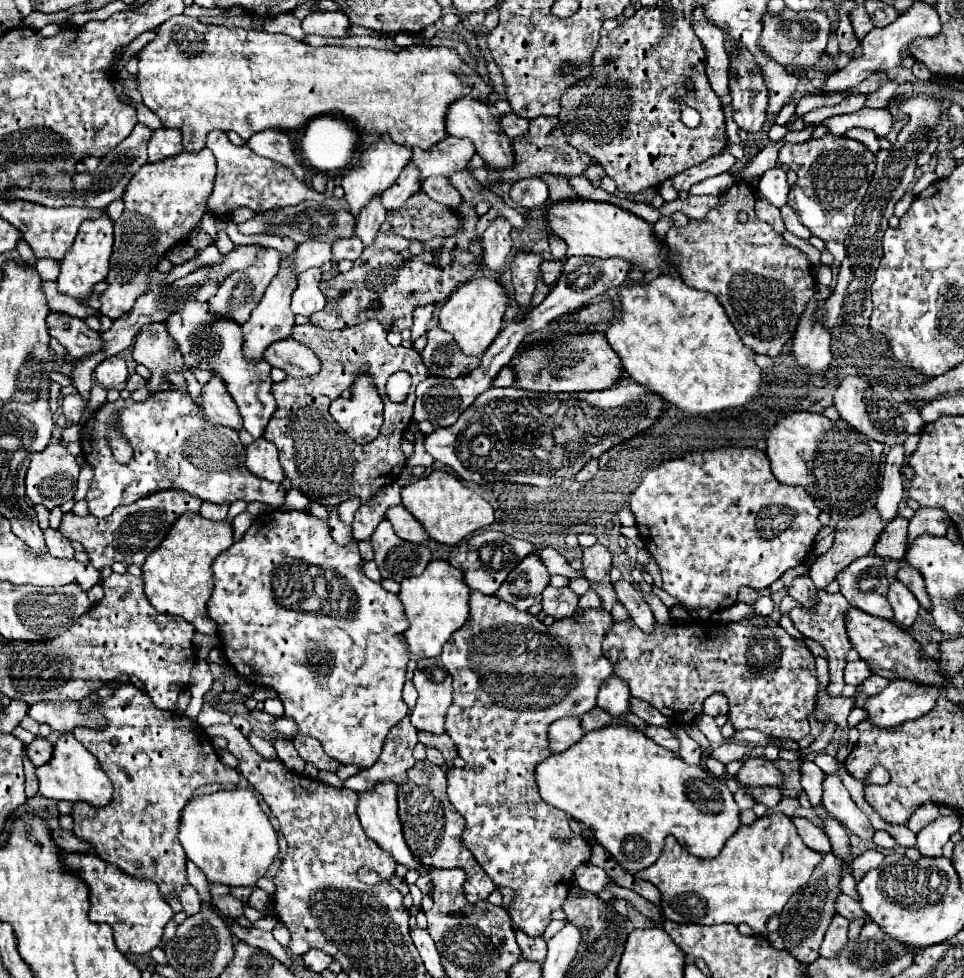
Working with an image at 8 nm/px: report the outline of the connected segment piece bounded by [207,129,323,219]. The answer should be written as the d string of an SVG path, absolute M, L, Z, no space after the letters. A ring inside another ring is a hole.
M219 129L213 131L207 137L207 147L213 151L217 159L217 179L215 179L215 189L207 203L207 211L213 213L217 219L225 215L227 219L231 219L231 213L237 207L249 207L253 211L269 211L269 209L299 205L307 199L315 199L315 201L323 199L309 185L301 183L289 167L277 161L259 157L247 145L241 145L241 147L233 145L225 131L219 131Z

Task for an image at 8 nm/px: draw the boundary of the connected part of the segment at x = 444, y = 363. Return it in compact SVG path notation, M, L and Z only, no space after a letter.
M439 325L427 331L427 347L423 349L421 357L431 375L451 379L467 375L479 363L479 357L465 355L455 343L453 335L441 331Z

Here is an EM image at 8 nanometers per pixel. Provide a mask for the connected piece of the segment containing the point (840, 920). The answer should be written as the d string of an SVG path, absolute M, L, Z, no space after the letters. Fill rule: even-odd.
M835 913L833 919L831 919L831 925L825 933L825 939L821 943L821 949L819 949L821 957L837 955L837 951L847 943L847 927L849 927L847 919L843 915Z

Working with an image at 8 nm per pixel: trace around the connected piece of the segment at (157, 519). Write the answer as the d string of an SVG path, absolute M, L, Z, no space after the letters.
M169 489L169 491L159 491L159 493L153 493L145 499L139 499L137 503L131 503L131 505L121 505L113 511L113 515L105 517L105 519L97 519L93 515L87 515L87 517L77 517L73 513L67 513L63 515L63 523L61 523L61 533L67 537L67 539L73 539L73 541L79 541L83 547L85 547L85 553L89 557L89 563L97 569L103 569L103 567L111 567L115 561L121 561L125 565L129 563L135 563L135 565L143 565L145 557L149 553L153 553L159 543L165 539L169 527L173 525L173 521L185 513L185 511L193 511L193 513L199 513L199 507L201 507L201 499L185 493L185 491L175 491L175 489Z

